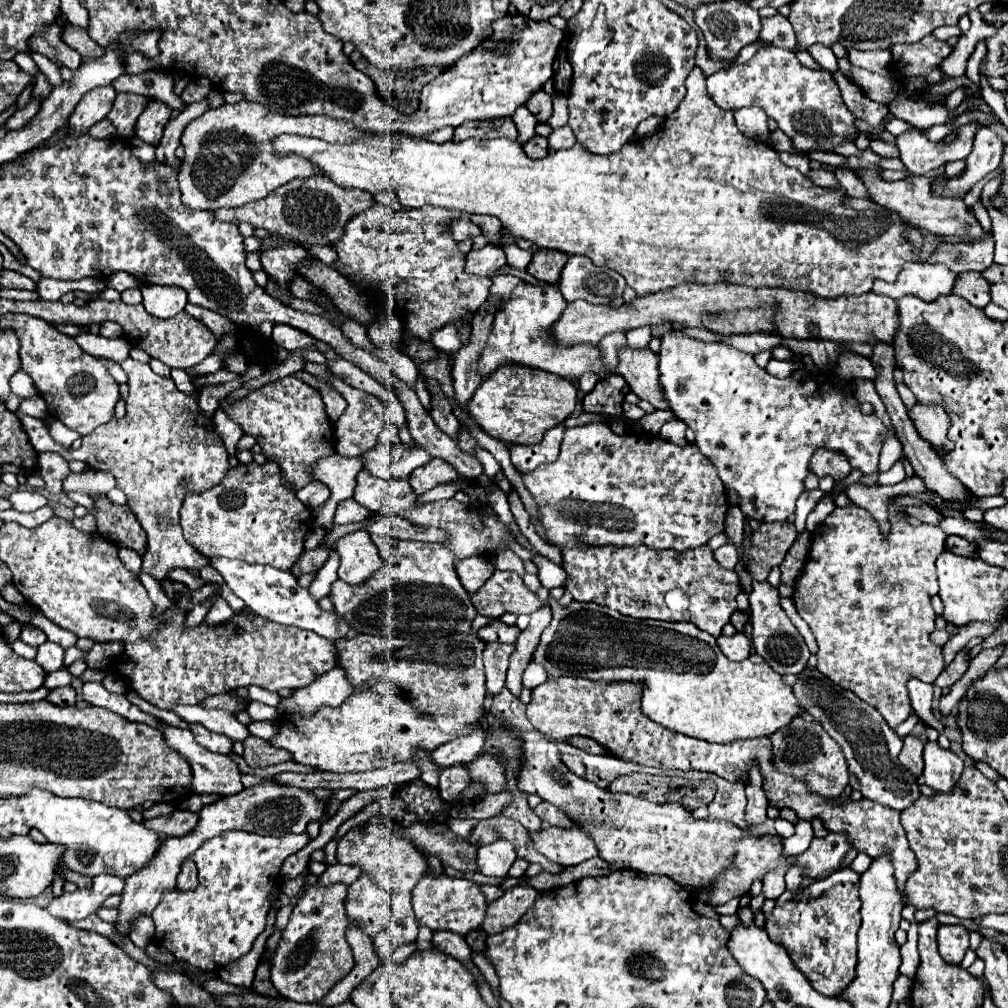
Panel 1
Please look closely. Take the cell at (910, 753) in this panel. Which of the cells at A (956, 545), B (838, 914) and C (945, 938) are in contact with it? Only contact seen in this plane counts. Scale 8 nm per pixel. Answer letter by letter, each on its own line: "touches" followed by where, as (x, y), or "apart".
A: apart
B: apart
C: apart

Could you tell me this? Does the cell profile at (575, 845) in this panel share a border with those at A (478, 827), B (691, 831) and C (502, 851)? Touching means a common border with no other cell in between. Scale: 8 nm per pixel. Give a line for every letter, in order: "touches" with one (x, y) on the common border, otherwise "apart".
A: touches (540, 853)
B: touches (589, 837)
C: apart

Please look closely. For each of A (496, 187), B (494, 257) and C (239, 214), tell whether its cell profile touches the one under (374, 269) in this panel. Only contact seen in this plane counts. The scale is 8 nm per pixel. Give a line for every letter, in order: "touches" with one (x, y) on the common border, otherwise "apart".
A: touches (434, 206)
B: touches (472, 273)
C: touches (351, 218)

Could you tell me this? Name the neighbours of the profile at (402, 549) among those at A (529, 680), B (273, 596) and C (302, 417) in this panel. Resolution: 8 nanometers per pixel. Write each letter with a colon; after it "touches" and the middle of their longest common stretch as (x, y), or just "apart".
A: apart
B: touches (344, 620)
C: apart

